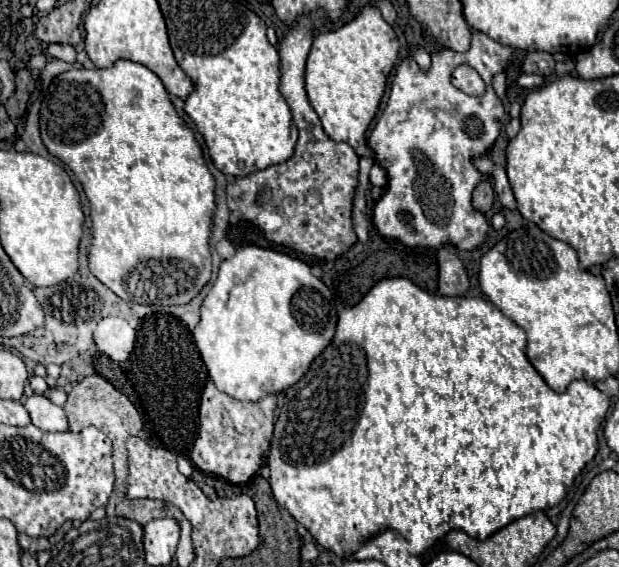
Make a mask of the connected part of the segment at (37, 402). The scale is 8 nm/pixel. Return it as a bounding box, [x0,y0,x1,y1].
[25,394,69,432]

